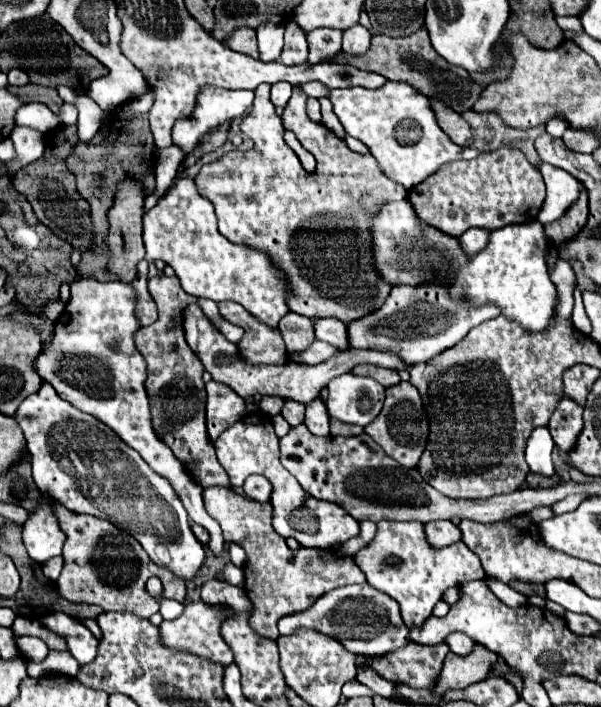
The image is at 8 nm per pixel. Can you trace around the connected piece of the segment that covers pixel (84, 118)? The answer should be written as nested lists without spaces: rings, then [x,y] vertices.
[[[60,86],[56,90],[58,90],[62,100],[72,102],[78,108],[78,138],[82,142],[92,140],[92,136],[100,130],[100,116],[102,116],[100,106],[90,96],[86,96],[86,94],[78,96],[72,88]]]

